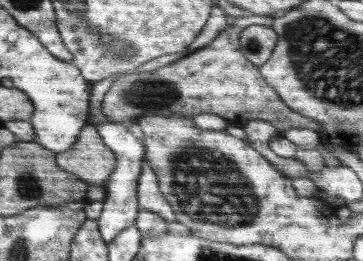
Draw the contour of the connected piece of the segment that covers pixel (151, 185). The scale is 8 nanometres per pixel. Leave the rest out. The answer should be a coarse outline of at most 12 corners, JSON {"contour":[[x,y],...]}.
{"contour":[[146,162],[137,184],[140,209],[175,221],[170,204],[158,190],[155,172]]}

